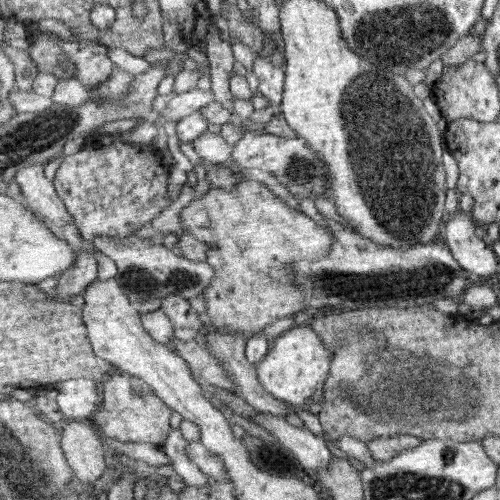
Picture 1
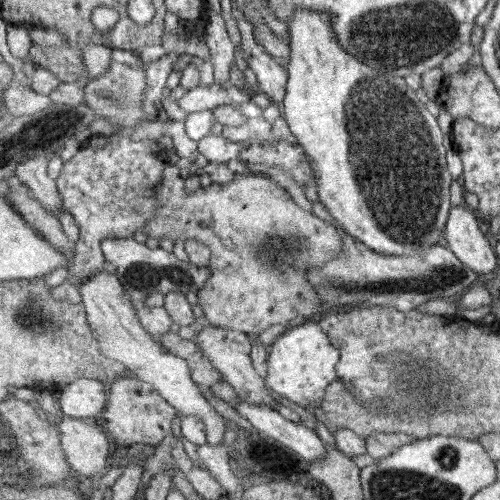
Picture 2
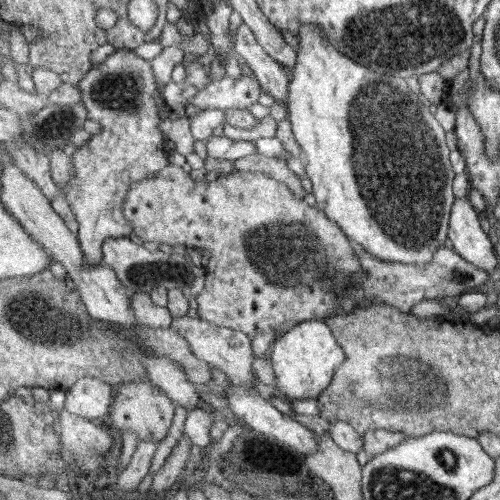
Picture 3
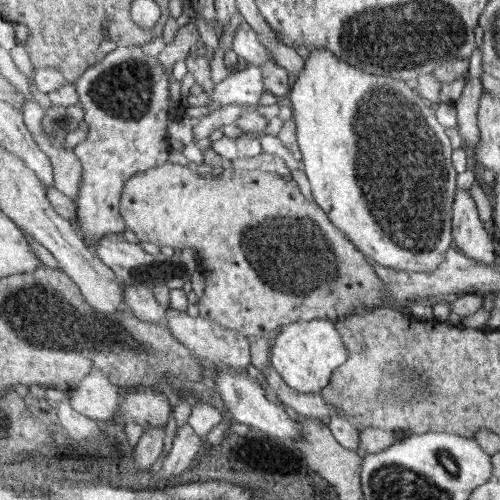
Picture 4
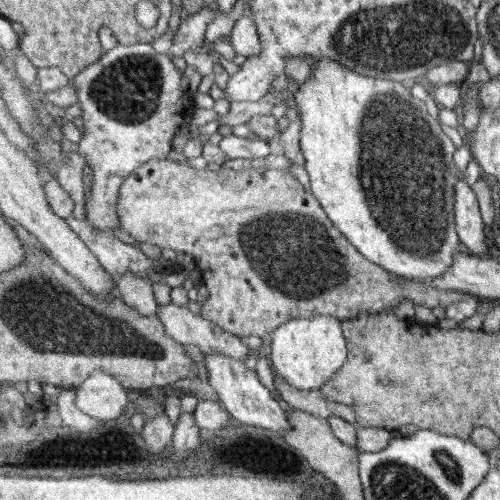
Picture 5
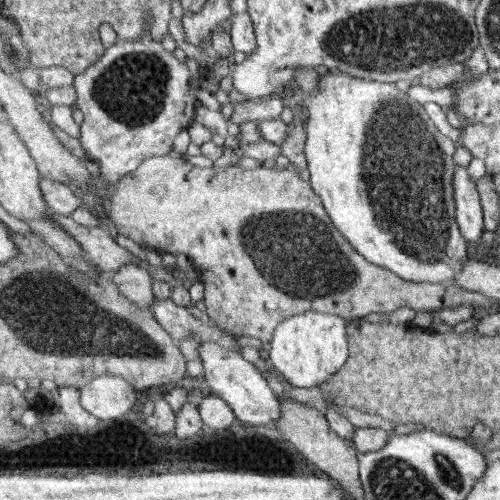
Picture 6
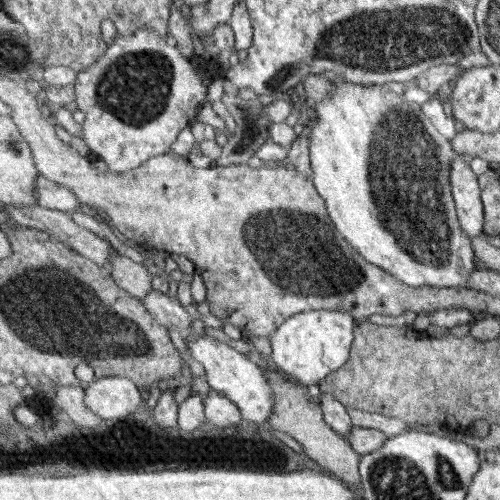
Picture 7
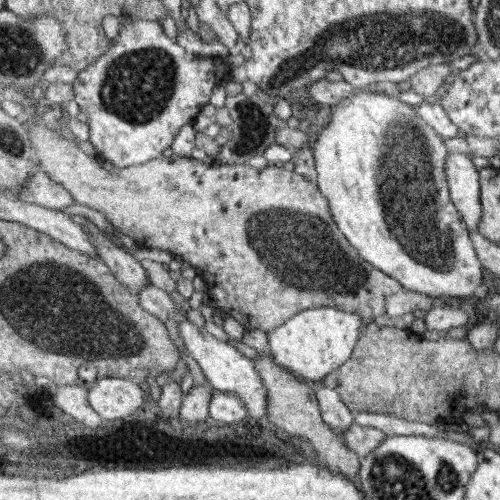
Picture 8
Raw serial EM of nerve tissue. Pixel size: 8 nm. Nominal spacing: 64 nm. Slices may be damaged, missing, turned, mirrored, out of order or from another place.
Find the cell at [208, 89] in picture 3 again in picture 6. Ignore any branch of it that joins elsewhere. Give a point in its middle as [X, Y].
[384, 7]

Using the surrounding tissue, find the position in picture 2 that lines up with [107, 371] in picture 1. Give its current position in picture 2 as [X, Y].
[107, 371]

